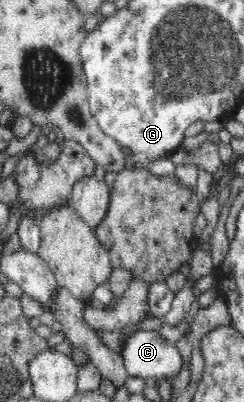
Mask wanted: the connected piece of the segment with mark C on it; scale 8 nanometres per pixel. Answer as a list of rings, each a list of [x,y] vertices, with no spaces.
[[[135,331],[122,346],[120,355],[123,357],[124,368],[127,375],[147,379],[150,377],[172,378],[179,375],[183,366],[183,358],[177,350],[175,343],[167,341],[157,331]]]

